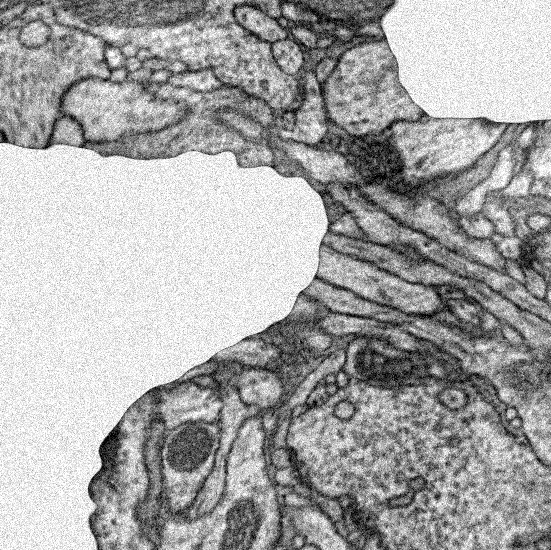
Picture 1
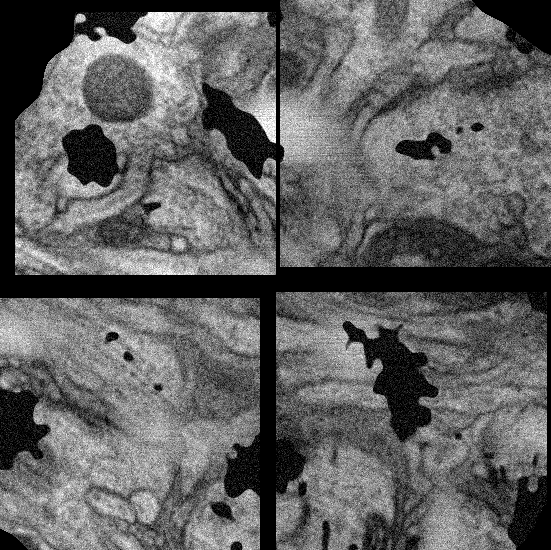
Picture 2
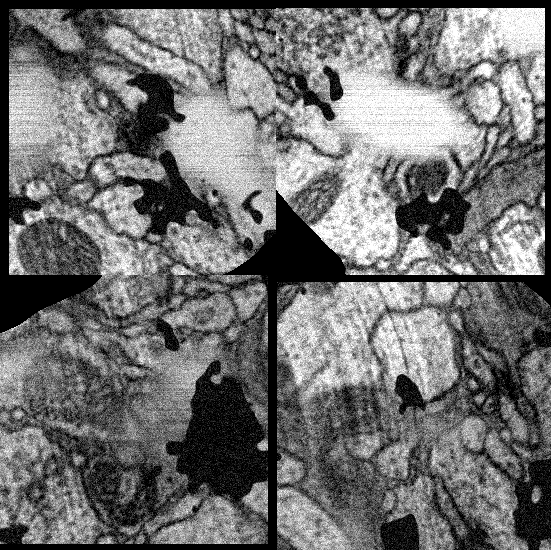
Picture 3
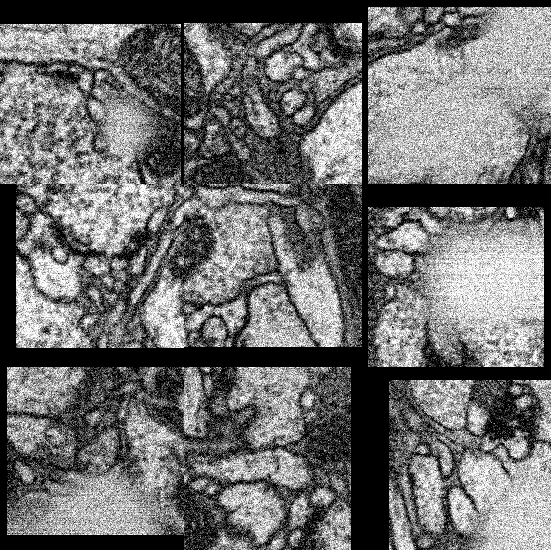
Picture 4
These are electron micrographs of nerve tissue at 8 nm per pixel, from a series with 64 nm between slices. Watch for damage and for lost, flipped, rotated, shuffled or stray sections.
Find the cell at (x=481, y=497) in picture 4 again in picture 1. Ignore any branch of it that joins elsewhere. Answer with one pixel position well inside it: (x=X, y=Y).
(x=111, y=112)

